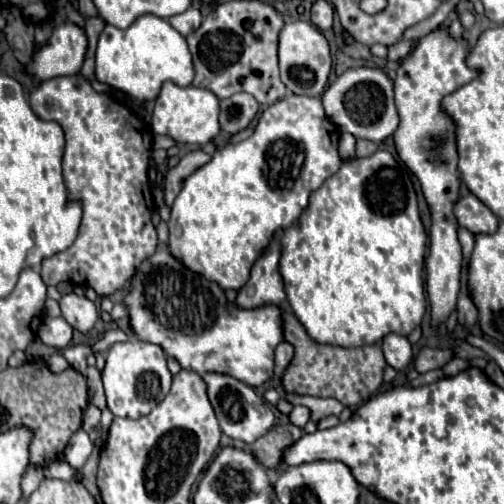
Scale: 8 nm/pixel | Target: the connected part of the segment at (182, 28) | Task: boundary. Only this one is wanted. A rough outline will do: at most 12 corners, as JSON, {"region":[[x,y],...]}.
{"region":[[198,9],[170,17],[170,23],[186,37],[200,27],[202,15]]}

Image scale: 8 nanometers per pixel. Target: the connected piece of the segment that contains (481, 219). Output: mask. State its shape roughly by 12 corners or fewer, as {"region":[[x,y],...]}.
{"region":[[474,195],[454,201],[468,231],[496,231],[498,217]]}

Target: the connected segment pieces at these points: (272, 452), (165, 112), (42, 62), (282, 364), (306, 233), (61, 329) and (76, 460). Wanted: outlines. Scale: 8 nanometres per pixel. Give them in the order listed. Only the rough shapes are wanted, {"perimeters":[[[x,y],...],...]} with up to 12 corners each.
{"perimeters":[[[276,423],[248,445],[270,473],[280,471],[284,447],[300,439],[302,429]],[[168,81],[152,131],[206,145],[220,133],[218,99]],[[74,23],[54,29],[26,65],[36,81],[78,75],[86,35]],[[288,341],[276,347],[274,373],[278,379],[284,375],[294,347]],[[342,161],[280,267],[316,343],[410,335],[426,311],[410,173]],[[46,317],[38,329],[42,343],[64,349],[72,327],[64,317]],[[84,429],[72,435],[64,449],[64,461],[80,471],[94,443]]]}

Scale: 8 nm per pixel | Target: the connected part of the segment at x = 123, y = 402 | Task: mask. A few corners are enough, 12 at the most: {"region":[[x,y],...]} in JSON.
{"region":[[160,345],[108,349],[102,381],[116,417],[140,419],[168,395]]}

